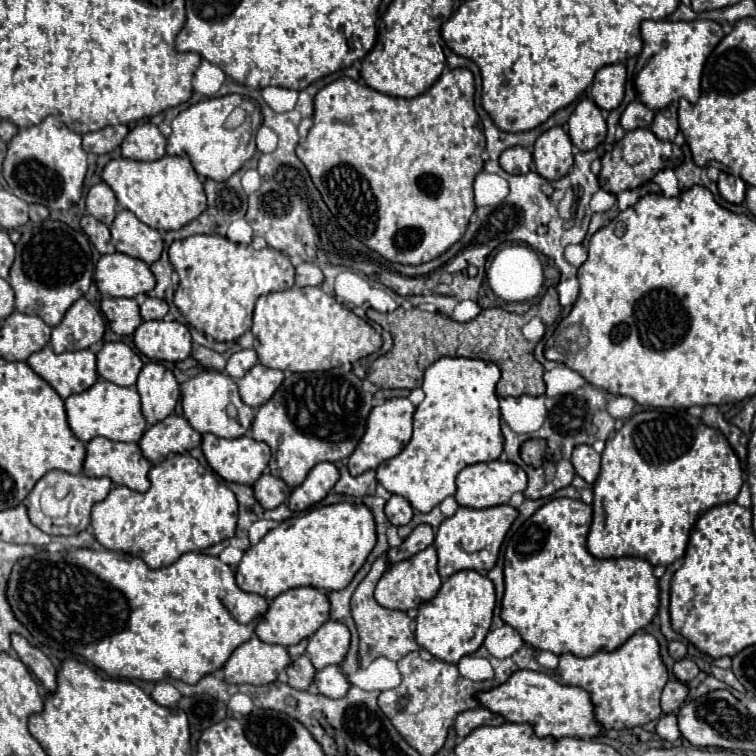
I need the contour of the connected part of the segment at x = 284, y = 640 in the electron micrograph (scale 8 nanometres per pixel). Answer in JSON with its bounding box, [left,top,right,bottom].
[255,587,331,647]

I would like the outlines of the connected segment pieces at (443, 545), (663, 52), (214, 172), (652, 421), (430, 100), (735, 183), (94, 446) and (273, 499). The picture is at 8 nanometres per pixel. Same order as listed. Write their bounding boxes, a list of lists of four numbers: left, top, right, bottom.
[[435,505,519,579],[635,19,723,111],[167,94,257,181],[587,409,743,565],[297,69,485,265],[717,173,745,203],[83,437,151,491],[253,473,291,509]]

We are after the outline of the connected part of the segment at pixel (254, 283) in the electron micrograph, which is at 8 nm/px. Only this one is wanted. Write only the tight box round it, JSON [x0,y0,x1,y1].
[169,235,295,343]

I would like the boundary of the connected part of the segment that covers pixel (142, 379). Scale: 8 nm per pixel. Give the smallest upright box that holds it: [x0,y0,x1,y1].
[137,363,181,425]

